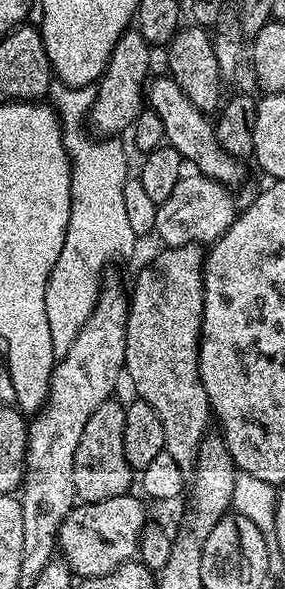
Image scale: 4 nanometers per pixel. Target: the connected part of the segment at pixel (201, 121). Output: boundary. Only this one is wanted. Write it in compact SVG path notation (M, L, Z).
M154 76L148 82L147 105L148 108L155 110L159 119L163 119L163 131L167 144L175 147L175 151L179 151L182 162L189 164L190 161L197 168L194 170L200 176L210 177L212 181L217 181L221 185L240 186L246 180L244 179L246 162L232 157L223 149L217 138L214 122L206 114L200 113L195 103L191 103L191 99L183 95L183 91L179 91L179 83L175 83L172 76L164 76Z

